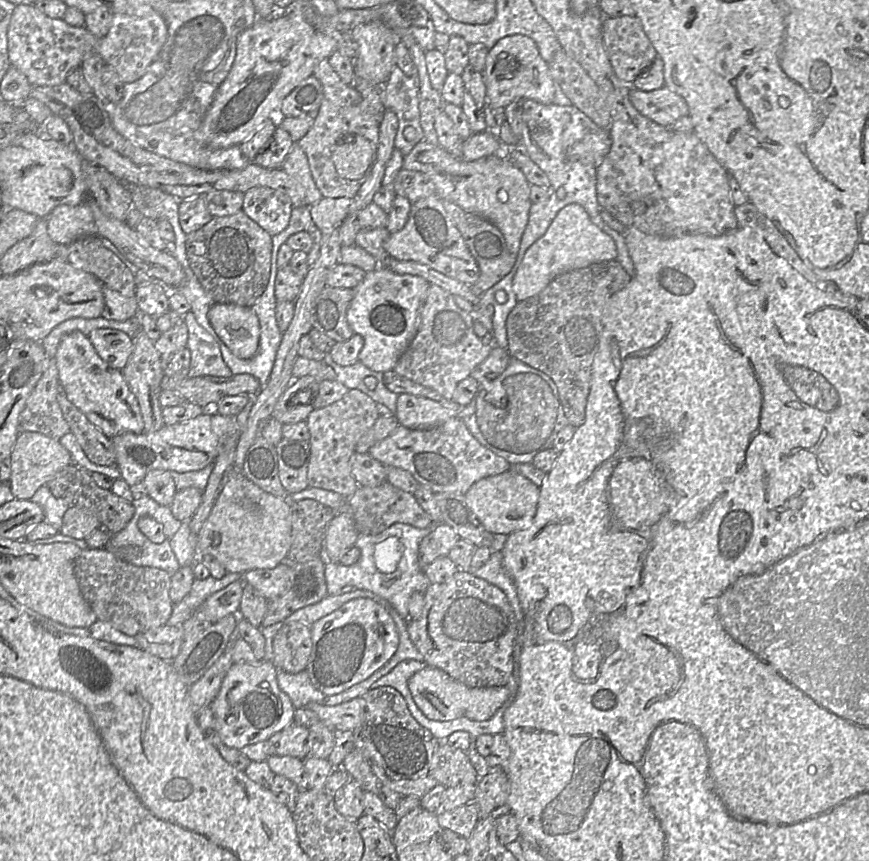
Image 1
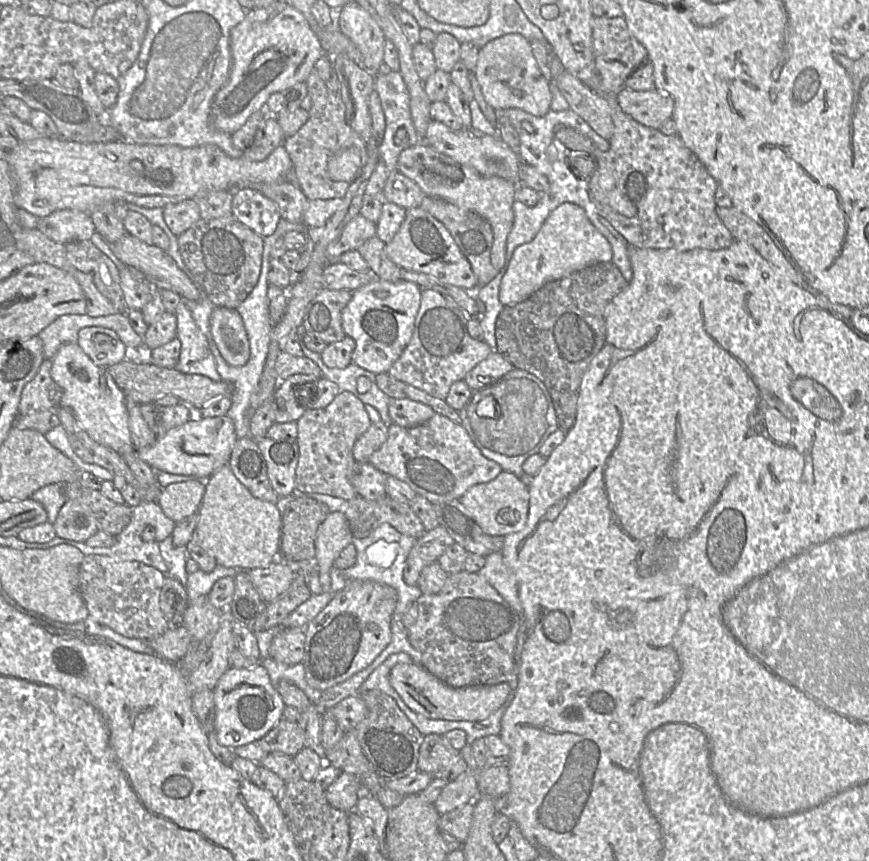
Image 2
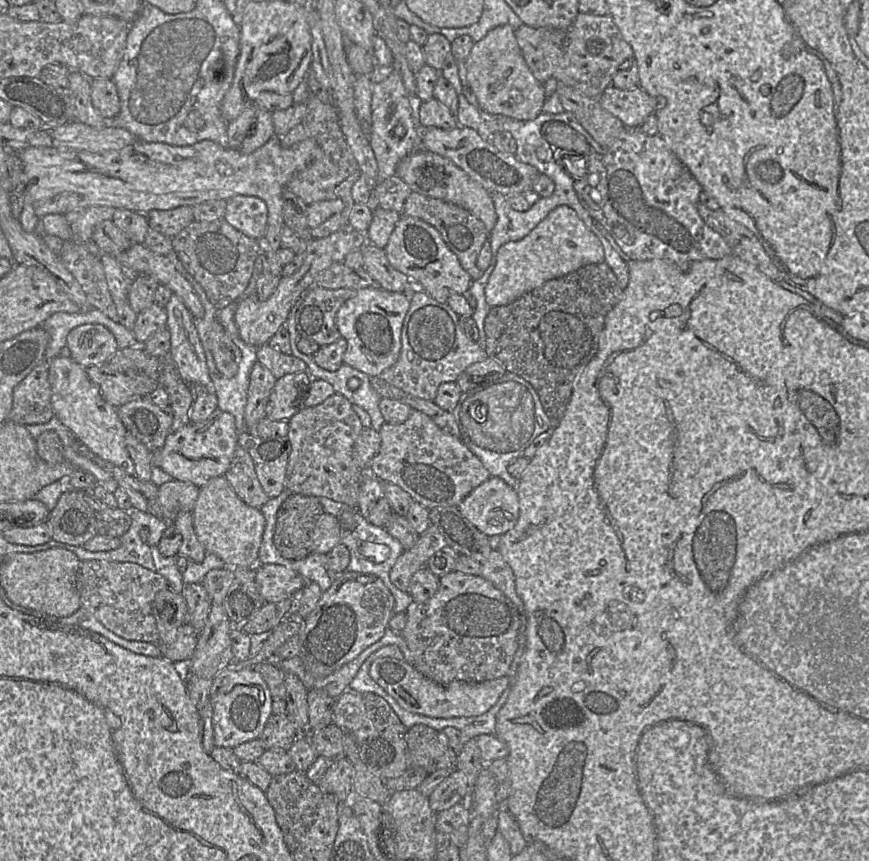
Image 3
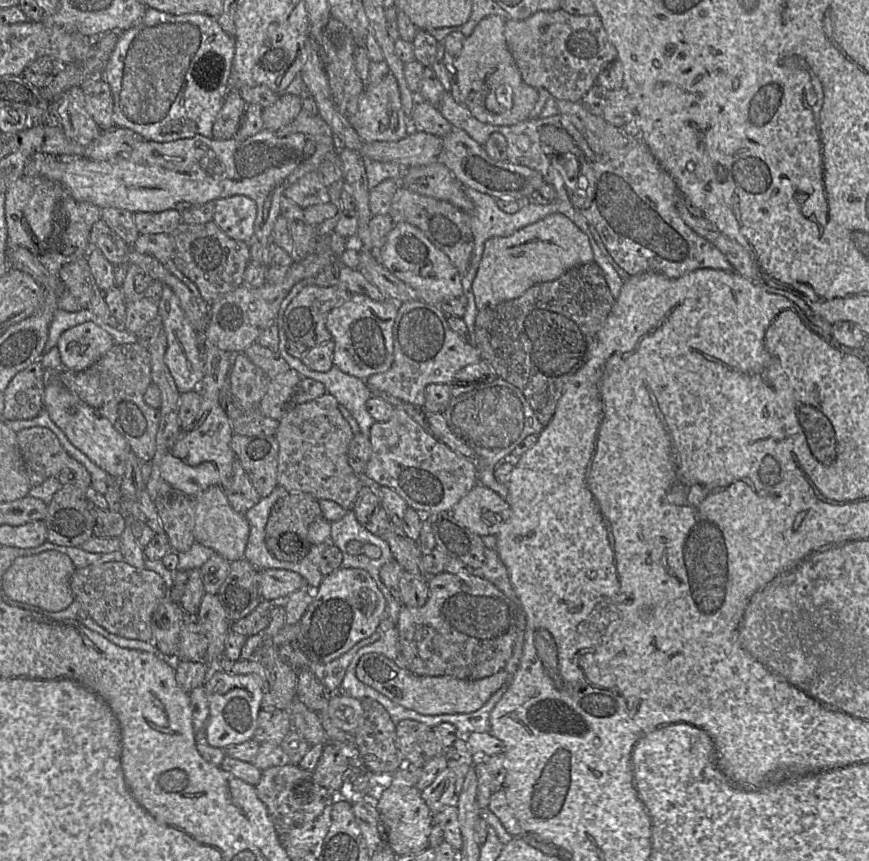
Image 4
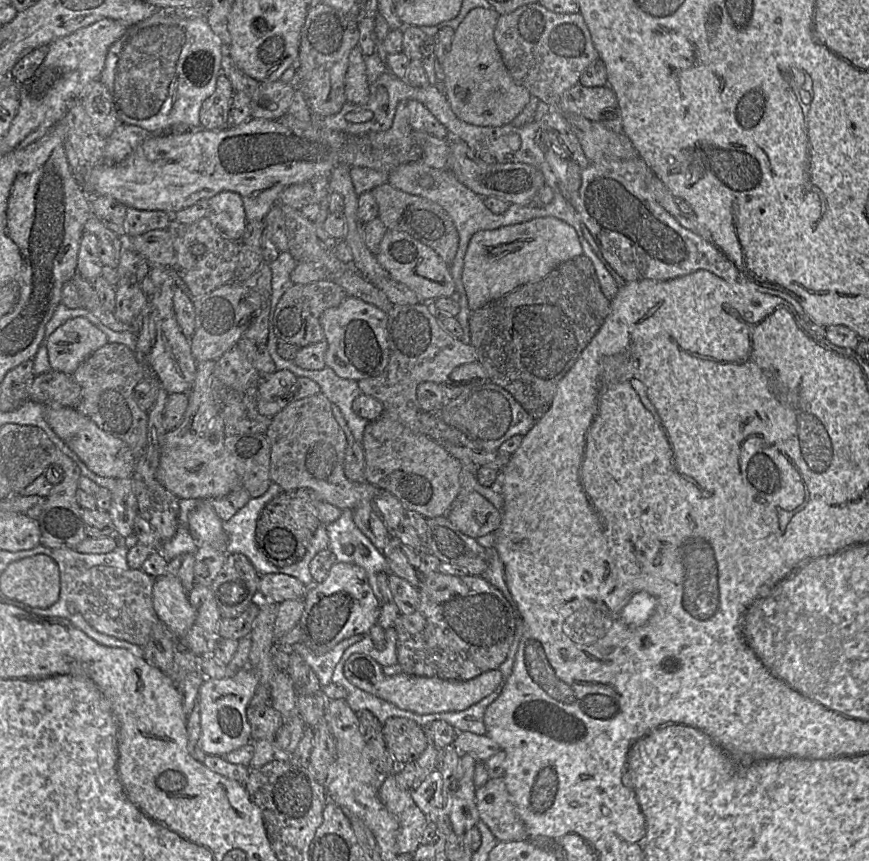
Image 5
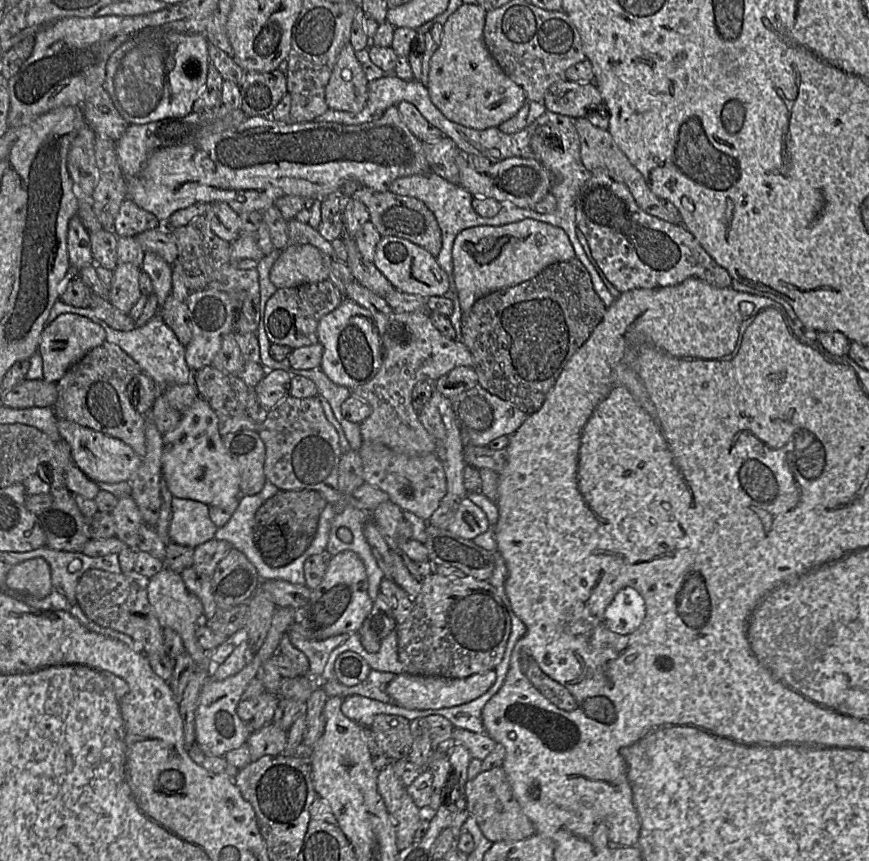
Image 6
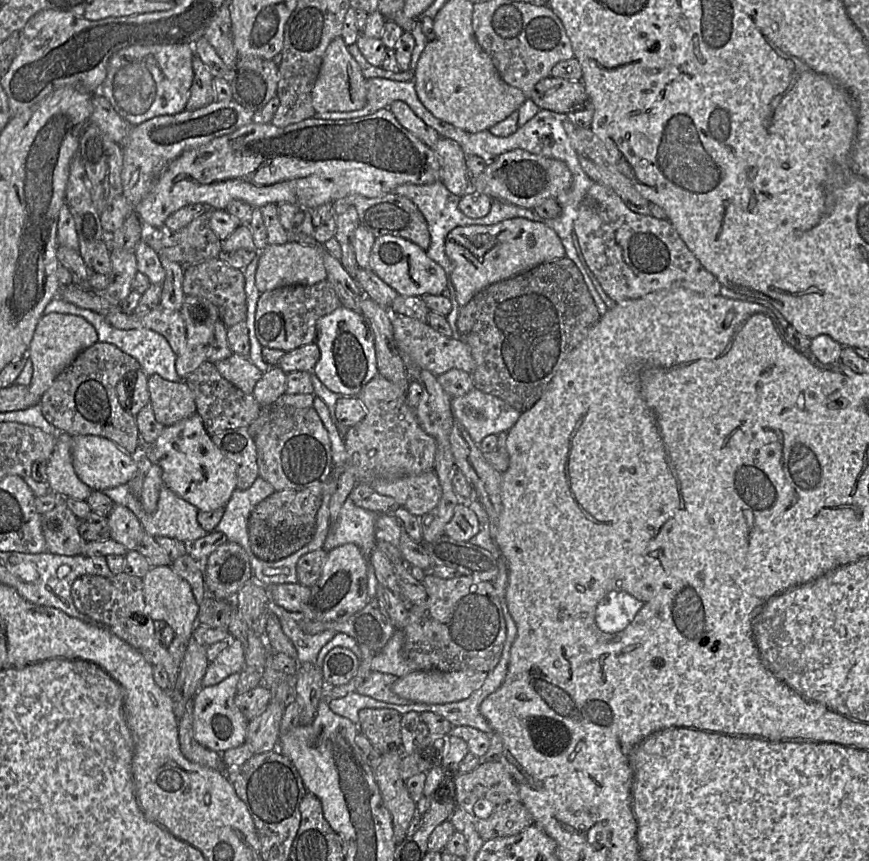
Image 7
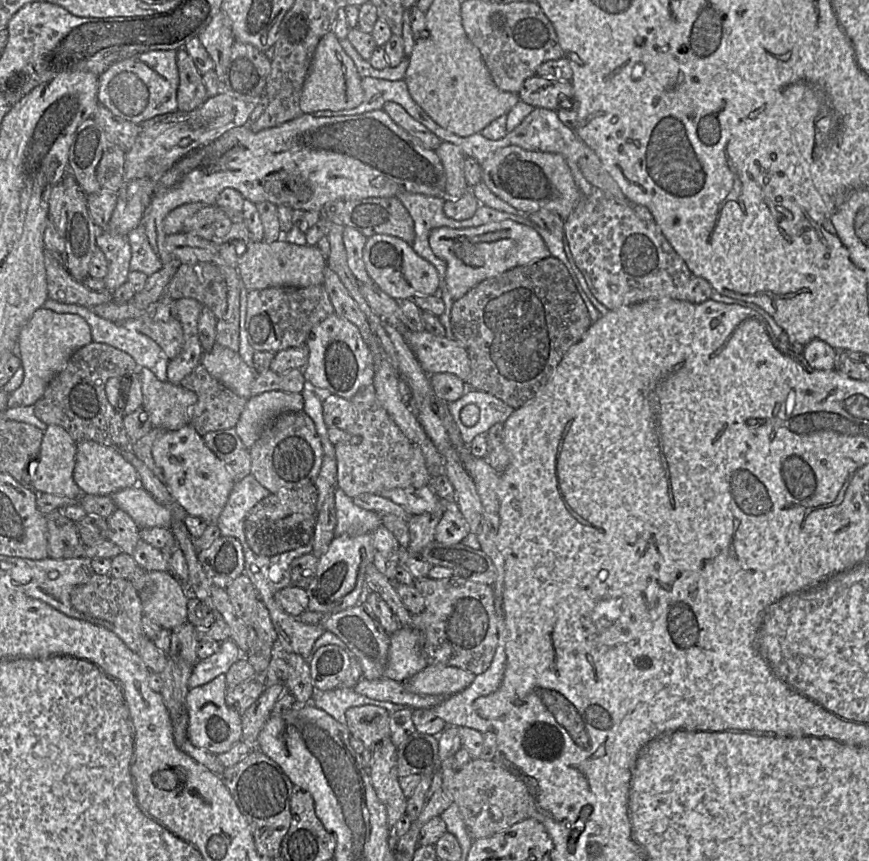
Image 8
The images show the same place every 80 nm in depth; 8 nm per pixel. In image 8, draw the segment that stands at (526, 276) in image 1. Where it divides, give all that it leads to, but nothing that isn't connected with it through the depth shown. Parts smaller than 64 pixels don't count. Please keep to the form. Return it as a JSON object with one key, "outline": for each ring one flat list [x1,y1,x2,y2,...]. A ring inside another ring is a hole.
{"outline":[[510,219,463,229,436,228,430,232,428,243,435,256,446,264,445,282,453,301,463,297,483,280,551,257,535,228]]}

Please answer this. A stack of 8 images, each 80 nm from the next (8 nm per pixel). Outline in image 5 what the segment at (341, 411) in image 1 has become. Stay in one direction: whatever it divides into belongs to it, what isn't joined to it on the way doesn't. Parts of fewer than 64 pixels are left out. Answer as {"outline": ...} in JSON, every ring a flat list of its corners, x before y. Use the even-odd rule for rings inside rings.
{"outline":[[322,393,291,400,280,412,271,418,265,433,270,444,270,480,283,490,298,488,312,489,322,501,337,508,354,509,362,501,372,501,380,489,368,482,352,482,344,474,343,462,347,446,346,435,332,414,332,403]]}

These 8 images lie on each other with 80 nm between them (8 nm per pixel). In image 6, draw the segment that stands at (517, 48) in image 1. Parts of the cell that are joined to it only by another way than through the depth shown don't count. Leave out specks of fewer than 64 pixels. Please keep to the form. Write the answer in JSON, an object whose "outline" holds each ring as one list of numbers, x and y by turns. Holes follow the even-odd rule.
{"outline":[[463,4,443,24,440,44,432,54,426,87,433,104,450,121,473,128,498,127,525,104,525,91,502,70,484,42,487,10]]}

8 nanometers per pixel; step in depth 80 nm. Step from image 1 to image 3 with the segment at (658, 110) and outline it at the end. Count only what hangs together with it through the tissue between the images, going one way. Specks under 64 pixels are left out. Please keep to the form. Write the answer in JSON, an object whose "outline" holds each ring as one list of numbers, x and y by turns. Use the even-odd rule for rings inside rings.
{"outline":[[610,86,600,95,598,100,601,106,618,118,626,128,633,129,641,126,650,115,654,115,658,106,658,101,639,87,622,90]]}

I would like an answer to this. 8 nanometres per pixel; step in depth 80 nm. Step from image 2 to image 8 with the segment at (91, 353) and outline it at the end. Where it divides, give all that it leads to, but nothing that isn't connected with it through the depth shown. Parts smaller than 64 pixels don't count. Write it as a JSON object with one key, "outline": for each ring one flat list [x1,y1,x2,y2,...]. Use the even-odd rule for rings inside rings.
{"outline":[[37,309,21,329,16,353,20,357,24,378,21,385,9,393,9,406,34,405,44,394,53,377,66,365,78,349,92,342,89,324,79,315]]}

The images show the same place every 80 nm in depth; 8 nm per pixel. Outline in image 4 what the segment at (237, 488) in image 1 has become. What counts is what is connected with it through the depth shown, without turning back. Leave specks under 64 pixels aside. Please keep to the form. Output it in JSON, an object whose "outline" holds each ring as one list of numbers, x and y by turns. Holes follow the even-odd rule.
{"outline":[[210,486,193,498,195,499,193,527,195,542,212,549,228,562,244,558,250,532,249,523,243,513,231,507,223,487]]}

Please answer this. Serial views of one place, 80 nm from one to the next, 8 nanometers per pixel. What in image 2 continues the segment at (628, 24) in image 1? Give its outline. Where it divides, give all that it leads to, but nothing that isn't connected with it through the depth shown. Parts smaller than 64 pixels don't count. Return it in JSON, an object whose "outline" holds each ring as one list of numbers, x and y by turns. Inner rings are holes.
{"outline":[[594,16,591,26,596,70,592,78,583,83,600,94,618,93,633,71,647,61,647,50,631,33,623,16]]}

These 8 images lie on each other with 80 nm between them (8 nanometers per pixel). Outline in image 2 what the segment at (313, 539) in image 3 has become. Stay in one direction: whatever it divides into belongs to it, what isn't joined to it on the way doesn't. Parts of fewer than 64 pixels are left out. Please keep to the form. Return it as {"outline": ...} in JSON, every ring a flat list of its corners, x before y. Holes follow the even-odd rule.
{"outline":[[330,512,320,524,315,540,315,561,318,565,318,578,323,592,329,592,331,571,335,559,351,544,353,535,343,512]]}

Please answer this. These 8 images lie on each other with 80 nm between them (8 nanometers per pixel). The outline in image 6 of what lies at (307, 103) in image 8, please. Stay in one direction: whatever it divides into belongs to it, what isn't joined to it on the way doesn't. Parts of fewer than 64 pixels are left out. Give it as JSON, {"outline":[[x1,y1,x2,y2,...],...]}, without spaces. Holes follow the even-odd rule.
{"outline":[[349,43,345,44,325,89,329,109,360,112,368,101,368,84,369,80,356,57,356,51]]}

